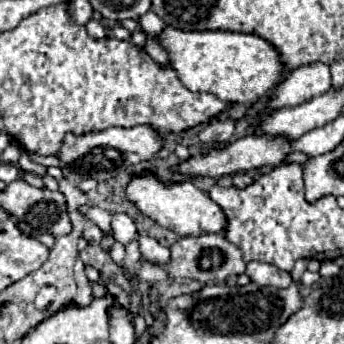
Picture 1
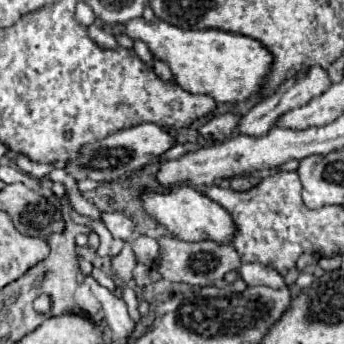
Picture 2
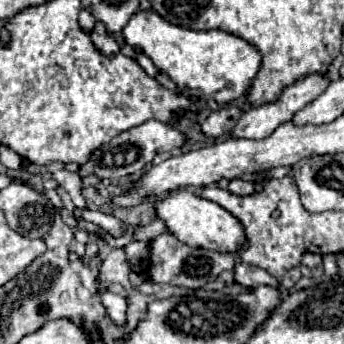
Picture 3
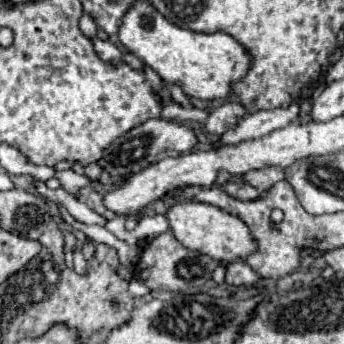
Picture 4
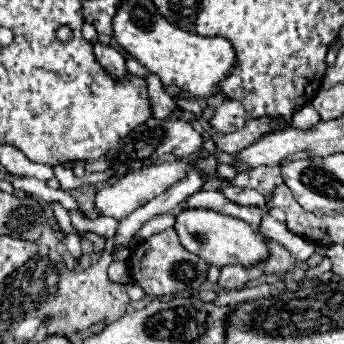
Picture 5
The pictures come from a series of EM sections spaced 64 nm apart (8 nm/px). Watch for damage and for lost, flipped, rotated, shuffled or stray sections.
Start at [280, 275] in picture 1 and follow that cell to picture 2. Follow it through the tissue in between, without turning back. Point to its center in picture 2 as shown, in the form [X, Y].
[255, 275]

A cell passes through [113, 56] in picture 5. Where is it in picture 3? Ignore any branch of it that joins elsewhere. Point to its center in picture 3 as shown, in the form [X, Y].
[105, 43]

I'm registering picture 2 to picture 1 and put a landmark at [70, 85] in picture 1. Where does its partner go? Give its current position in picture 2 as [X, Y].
[70, 85]

